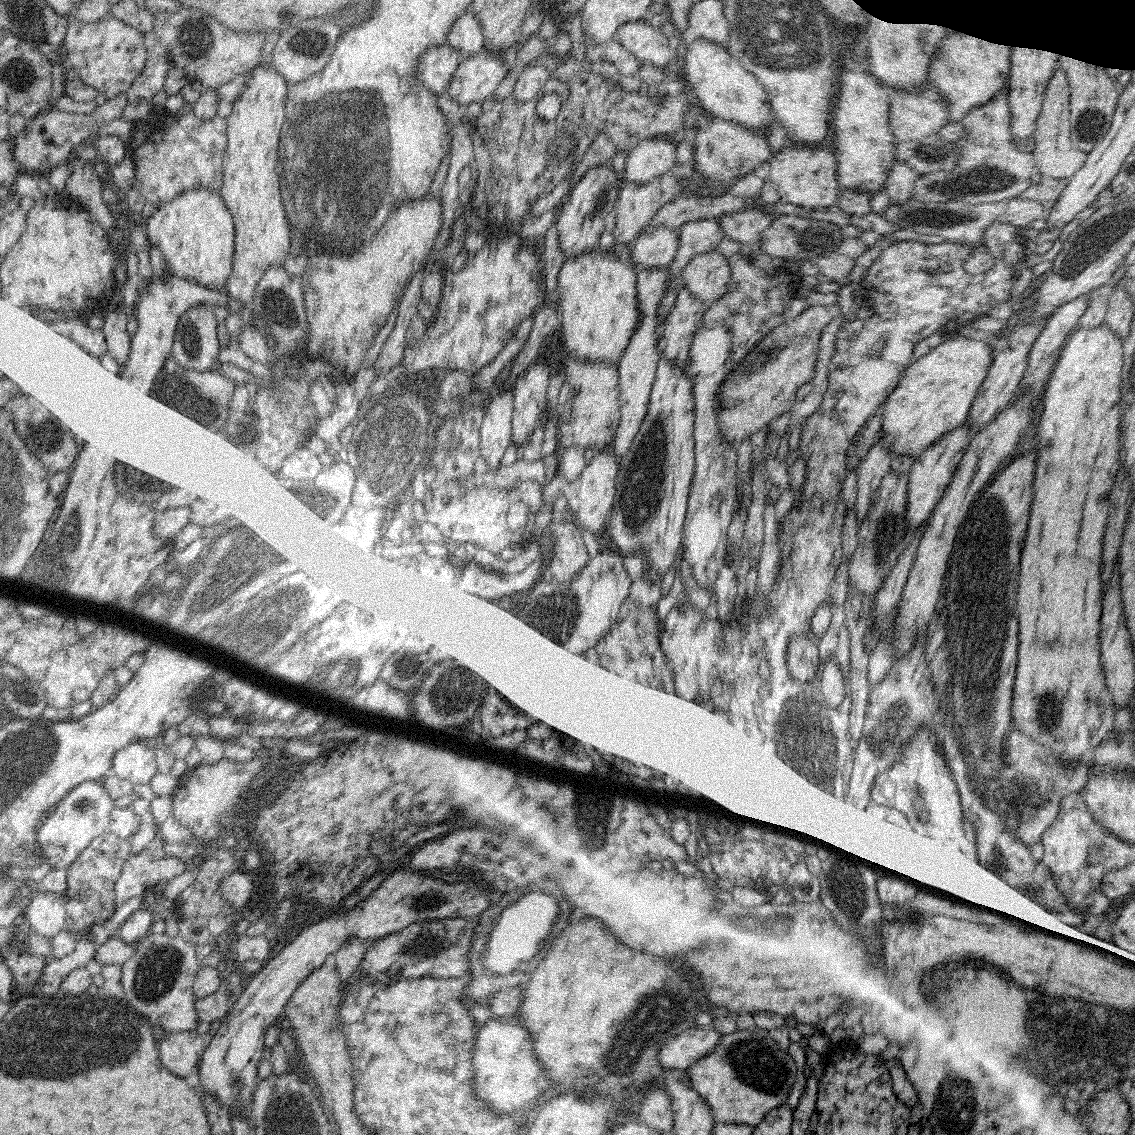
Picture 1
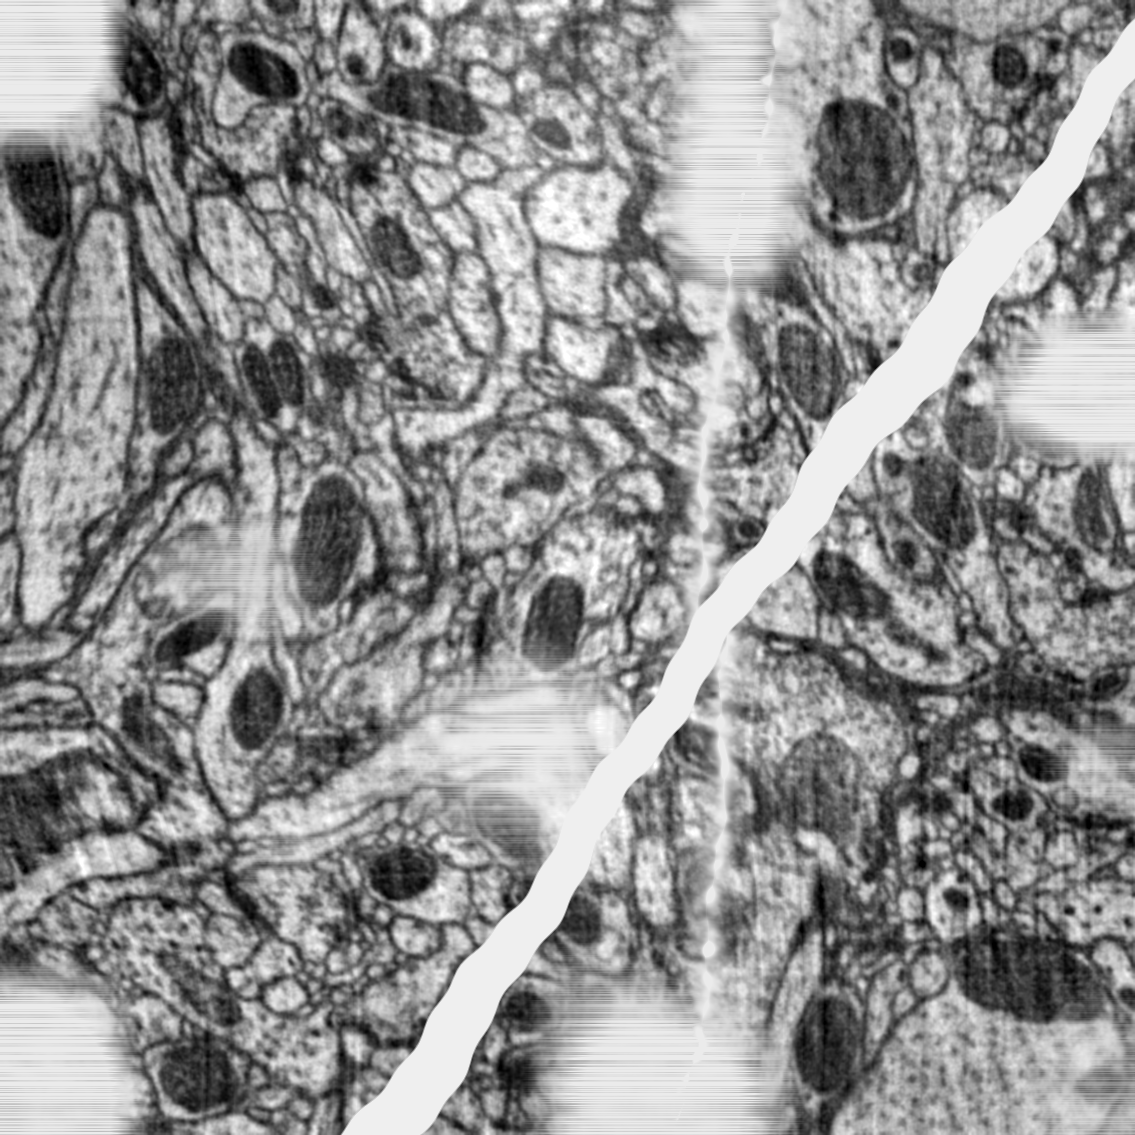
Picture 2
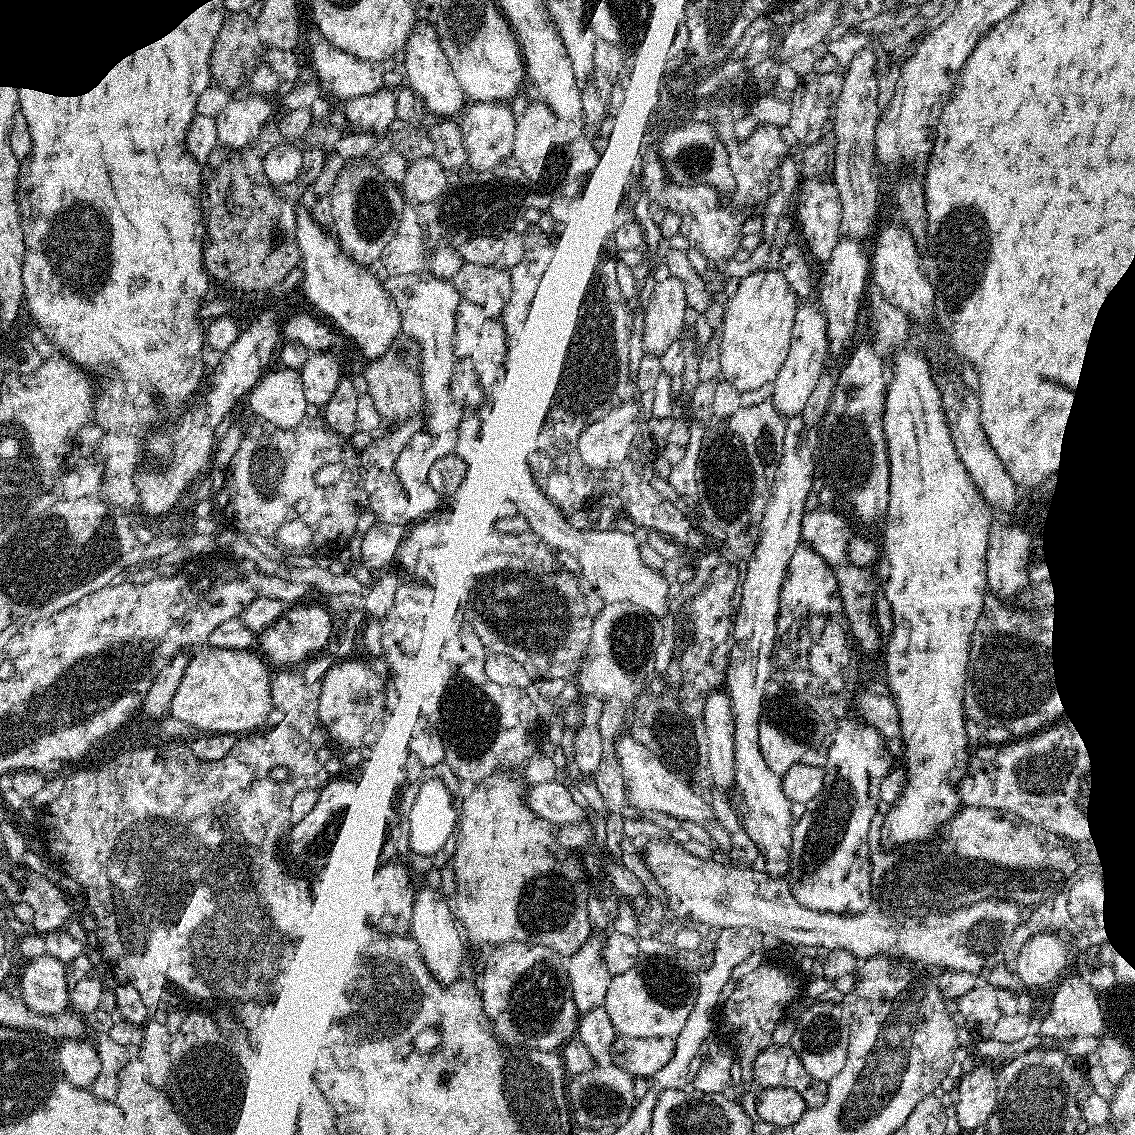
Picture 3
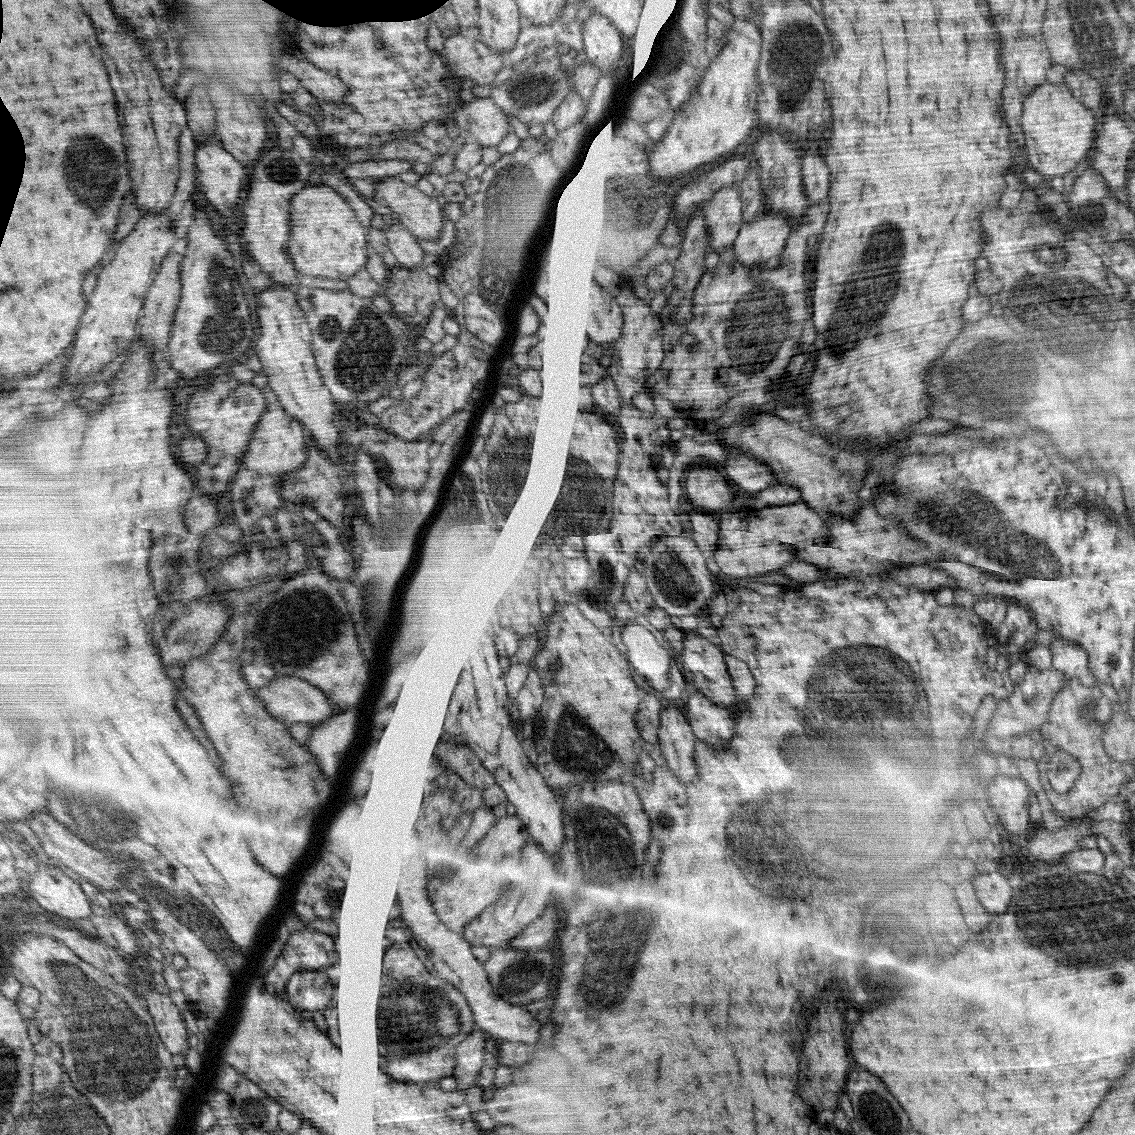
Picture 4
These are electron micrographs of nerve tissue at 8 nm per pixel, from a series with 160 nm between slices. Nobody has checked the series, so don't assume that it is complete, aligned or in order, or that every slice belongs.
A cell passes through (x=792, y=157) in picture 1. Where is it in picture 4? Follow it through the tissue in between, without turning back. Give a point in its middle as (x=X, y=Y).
(x=499, y=23)

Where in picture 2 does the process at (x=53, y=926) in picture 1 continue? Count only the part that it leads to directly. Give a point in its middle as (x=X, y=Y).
(x=1061, y=852)

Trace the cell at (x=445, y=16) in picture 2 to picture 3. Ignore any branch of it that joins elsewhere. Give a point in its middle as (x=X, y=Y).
(x=429, y=71)

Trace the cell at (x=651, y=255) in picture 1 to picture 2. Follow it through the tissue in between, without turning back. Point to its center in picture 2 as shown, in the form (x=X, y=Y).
(x=475, y=166)

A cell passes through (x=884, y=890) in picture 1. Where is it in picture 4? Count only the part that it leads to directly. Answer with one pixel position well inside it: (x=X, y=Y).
(x=292, y=702)

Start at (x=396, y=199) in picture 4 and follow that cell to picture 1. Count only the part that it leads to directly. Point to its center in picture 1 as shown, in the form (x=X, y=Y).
(x=757, y=392)

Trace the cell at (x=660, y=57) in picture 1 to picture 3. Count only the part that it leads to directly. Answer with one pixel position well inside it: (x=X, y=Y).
(x=344, y=77)

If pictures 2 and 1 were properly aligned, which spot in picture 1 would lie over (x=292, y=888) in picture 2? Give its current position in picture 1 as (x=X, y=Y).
(x=861, y=1103)

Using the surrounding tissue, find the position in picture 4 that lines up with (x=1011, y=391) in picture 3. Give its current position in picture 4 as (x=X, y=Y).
(x=46, y=315)

